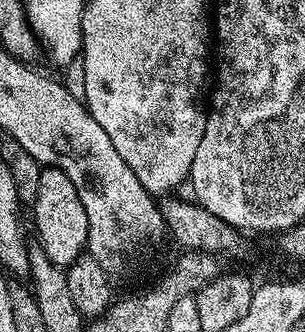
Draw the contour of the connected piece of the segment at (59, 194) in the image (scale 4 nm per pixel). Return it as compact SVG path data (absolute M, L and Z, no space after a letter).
M44 167L41 171L41 182L37 182L37 198L33 205L35 211L35 232L39 235L38 243L43 253L64 270L71 267L71 263L84 255L89 234L89 221L85 208L81 204L81 197L73 182L62 170Z

